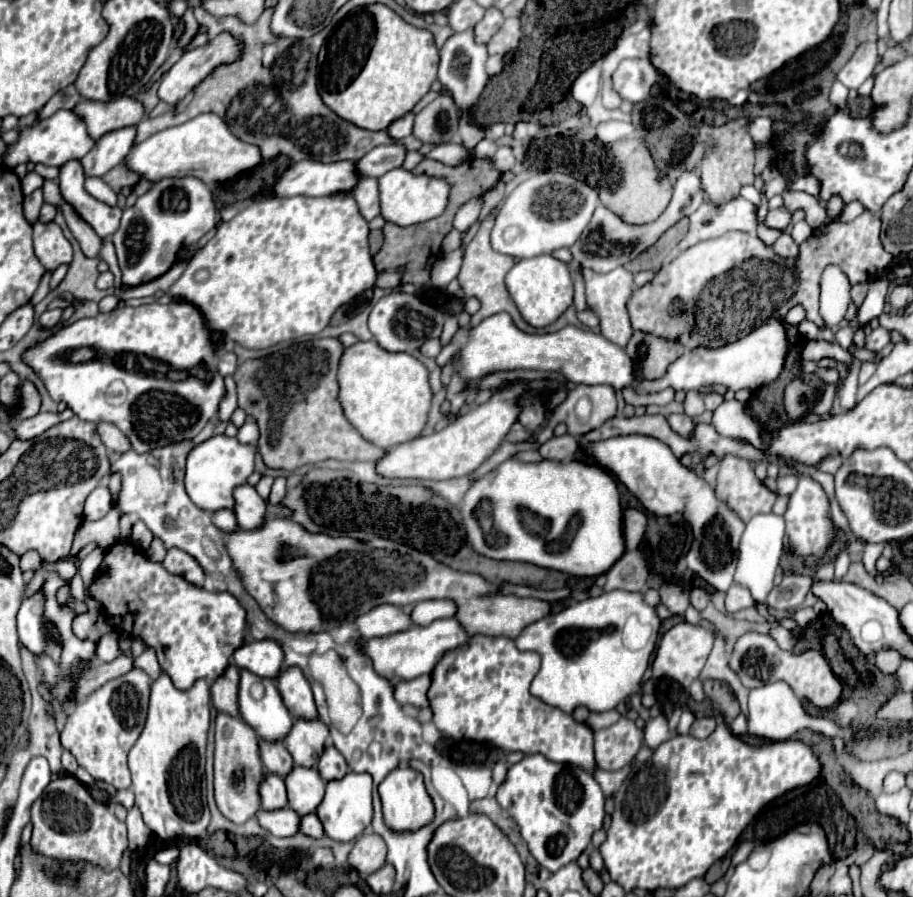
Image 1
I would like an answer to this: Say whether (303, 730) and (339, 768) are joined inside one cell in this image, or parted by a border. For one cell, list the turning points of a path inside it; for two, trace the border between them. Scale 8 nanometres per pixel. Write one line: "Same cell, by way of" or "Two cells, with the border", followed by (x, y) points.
Two cells, with the border (317, 768), (320, 757), (324, 752), (324, 749), (326, 749), (327, 744), (330, 743)

